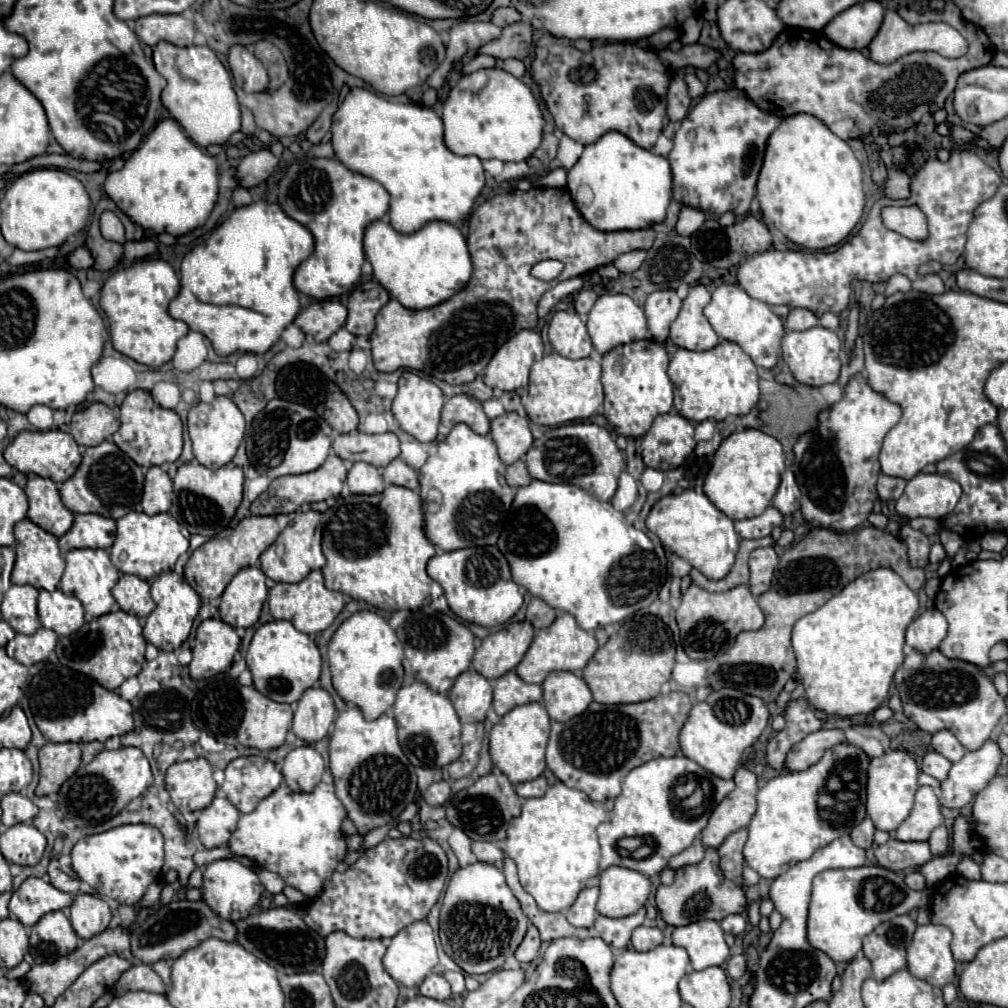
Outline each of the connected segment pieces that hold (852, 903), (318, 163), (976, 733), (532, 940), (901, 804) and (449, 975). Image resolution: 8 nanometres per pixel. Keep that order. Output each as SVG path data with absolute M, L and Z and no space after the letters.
M879 867L857 869L827 869L813 879L813 893L809 903L807 941L827 953L833 961L851 961L861 951L861 941L877 925L893 919L895 915L909 913L917 907L931 905L931 891L911 891L903 877Z
M307 159L287 167L285 175L277 187L277 203L281 209L301 225L305 225L315 237L315 251L307 257L293 275L293 285L299 293L305 293L315 299L329 299L347 293L361 277L363 255L363 231L371 221L381 219L389 209L389 193L385 187L365 175L349 171L339 159Z
M913 651L895 673L895 687L903 701L903 713L923 731L937 733L949 729L965 749L979 749L1005 715L1005 701L993 687L993 681L975 665L953 661L939 651L921 655Z
M529 925L525 939L521 941L521 945L519 945L519 947L517 947L517 951L515 951L517 961L521 961L521 963L529 963L529 961L537 959L539 945L541 945L541 939L539 939L537 927L535 927L535 925Z
M887 751L881 757L873 757L869 765L867 781L867 815L873 819L873 825L881 831L893 833L899 823L909 815L913 807L913 797L917 791L919 767L907 751Z
M445 971L443 975L445 975L445 979L449 981L453 995L465 995L465 991L467 991L467 989L465 989L465 981L463 981L463 975L461 975L461 973Z

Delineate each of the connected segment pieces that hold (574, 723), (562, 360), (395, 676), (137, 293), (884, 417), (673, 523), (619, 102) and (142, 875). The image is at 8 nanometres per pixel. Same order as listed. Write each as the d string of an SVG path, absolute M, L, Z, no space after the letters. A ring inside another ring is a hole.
M671 693L669 697L655 697L643 703L633 705L601 705L591 703L585 713L579 717L569 719L567 723L553 721L551 723L551 737L547 745L547 767L555 773L559 781L569 785L571 789L581 789L593 801L607 801L615 799L621 793L621 781L627 773L655 757L673 757L679 751L679 731L691 711L691 703L687 693Z
M551 353L531 365L528 394L523 399L523 405L533 423L557 427L575 419L586 420L591 415L603 414L603 403L601 365L593 357L573 361L559 353Z
M357 611L345 619L329 643L329 667L333 687L343 701L357 705L371 721L383 715L395 701L403 685L403 651L397 647L397 635L389 623L375 611Z
M141 259L129 267L117 269L105 281L101 289L101 309L109 319L109 331L113 347L149 367L161 367L167 363L177 341L187 335L189 327L169 315L169 301L179 293L179 279L173 267L163 259Z
M863 375L853 377L843 399L819 413L819 427L799 437L795 443L793 473L801 489L801 513L805 521L833 531L859 527L877 499L875 483L879 477L879 451L885 435L901 419L901 407L871 391Z
M695 489L661 497L647 517L647 529L655 533L673 553L677 553L677 557L689 561L711 581L719 581L731 571L741 541L733 527L733 519L721 513L705 493L697 493Z
M545 33L535 45L531 79L539 85L555 125L581 145L595 143L607 131L619 131L635 145L651 149L663 129L671 75L657 51L635 43L605 43L583 53Z
M121 825L105 833L83 837L71 851L73 871L103 899L115 899L123 905L135 905L147 887L161 877L163 837L151 825Z

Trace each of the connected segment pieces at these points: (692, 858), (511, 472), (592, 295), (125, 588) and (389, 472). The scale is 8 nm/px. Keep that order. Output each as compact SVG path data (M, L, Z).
M697 839L697 841L693 841L693 845L689 847L689 849L685 849L685 851L681 851L677 857L671 857L669 859L669 869L681 869L681 867L685 867L685 865L695 865L697 861L701 861L703 859L703 853L705 853L705 847L703 847L703 843Z
M515 461L513 465L507 467L507 483L511 487L523 487L523 485L529 485L531 481L533 481L533 477L529 475L523 461Z
M581 289L579 293L577 293L577 297L575 297L575 311L583 317L583 315L587 315L589 311L591 311L591 307L595 305L595 301L597 301L597 293L593 291L593 289Z
M121 575L111 593L125 613L147 617L155 609L155 601L149 593L149 583L135 575Z
M399 457L393 459L385 471L383 471L383 479L387 485L401 485L413 491L419 491L419 473L409 467L407 463L403 463Z

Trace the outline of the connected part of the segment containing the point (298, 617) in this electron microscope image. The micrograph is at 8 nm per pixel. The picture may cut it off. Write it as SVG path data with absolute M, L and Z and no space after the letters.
M311 571L303 581L299 583L277 583L269 591L269 607L271 615L275 619L287 619L291 621L299 631L303 633L321 633L327 629L333 619L341 613L345 605L345 597L339 591L329 591L323 585L323 575L321 571Z

